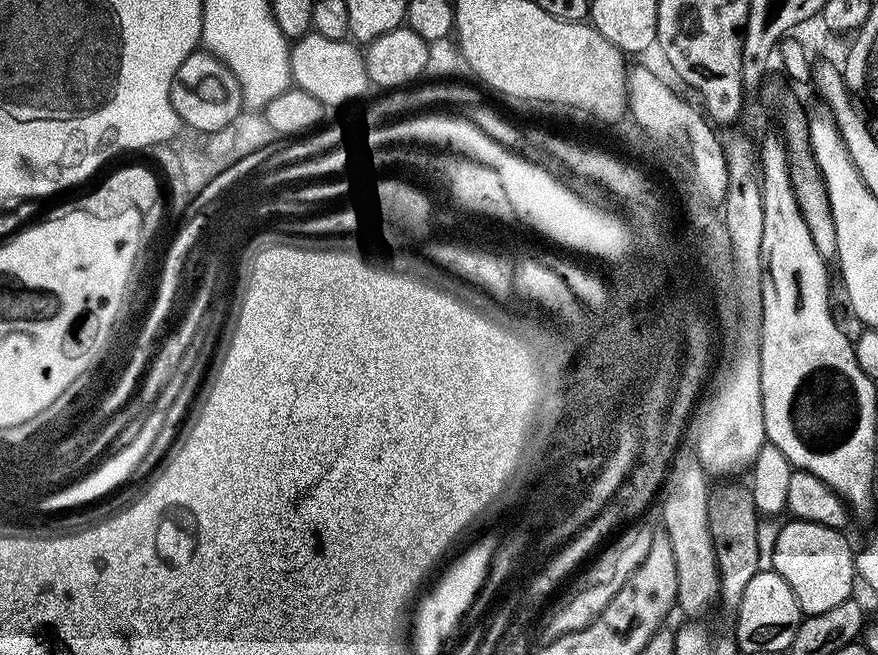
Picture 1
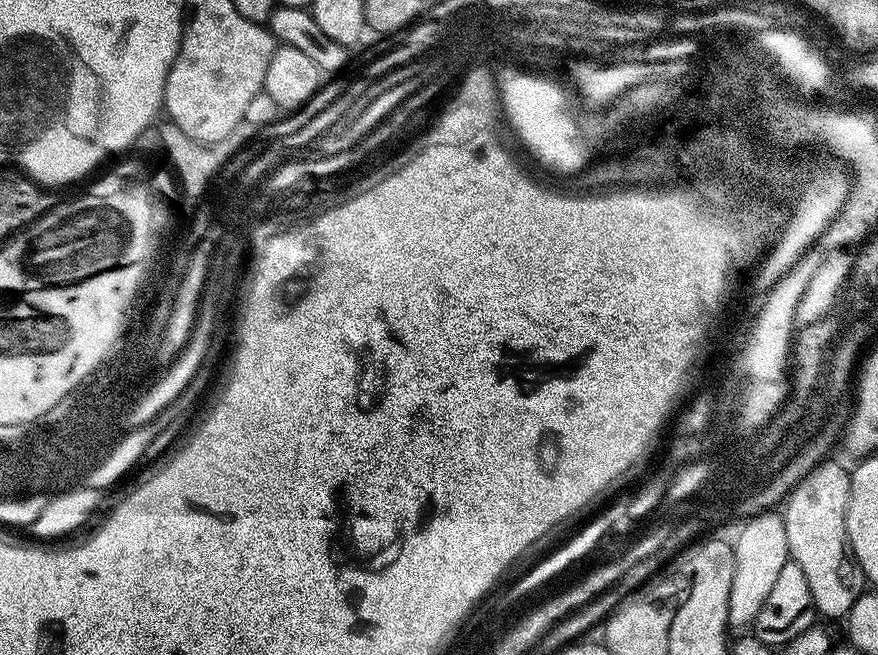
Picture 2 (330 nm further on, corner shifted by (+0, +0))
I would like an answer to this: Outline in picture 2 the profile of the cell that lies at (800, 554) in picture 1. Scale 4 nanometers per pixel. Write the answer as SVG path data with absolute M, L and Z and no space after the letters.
M832 458L824 460L796 484L786 497L782 515L786 526L786 542L791 563L802 566L802 574L806 574L806 582L810 582L810 594L816 603L817 613L821 617L840 616L844 618L847 617L855 600L862 593L862 587L860 587L862 573L848 546L848 531L844 521L848 517L848 499L852 489L852 478L847 467L844 469L842 465L835 464L833 460Z

